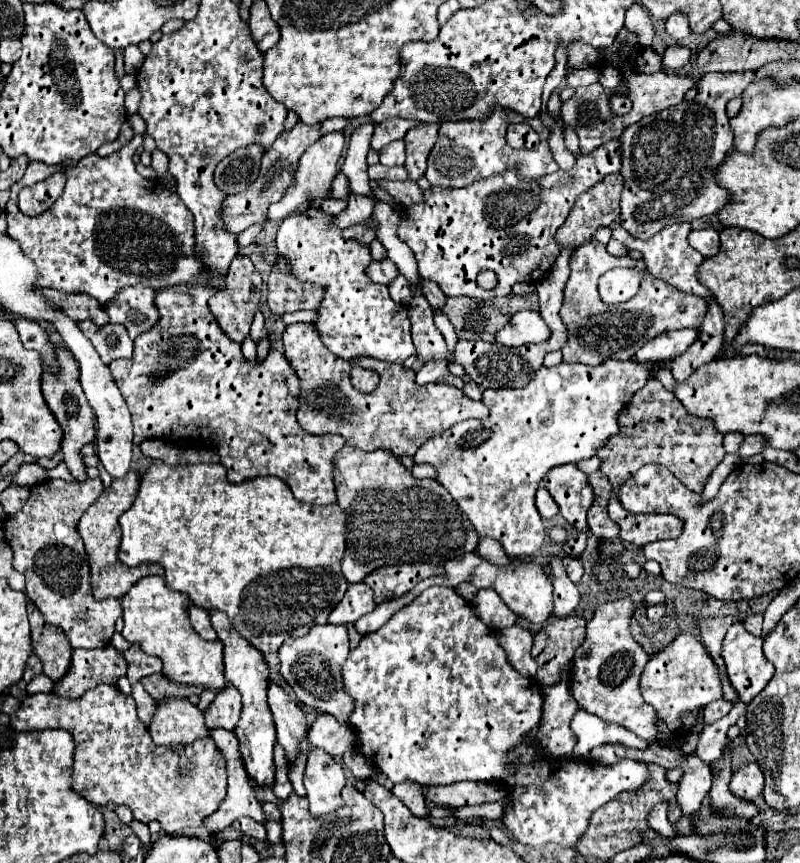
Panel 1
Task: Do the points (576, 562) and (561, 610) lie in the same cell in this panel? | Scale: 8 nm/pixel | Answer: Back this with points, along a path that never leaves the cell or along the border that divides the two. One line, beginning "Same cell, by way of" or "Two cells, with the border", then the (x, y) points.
Two cells, with the border (561, 559), (563, 566), (565, 567), (566, 573), (568, 574), (568, 577), (575, 584), (577, 584)

